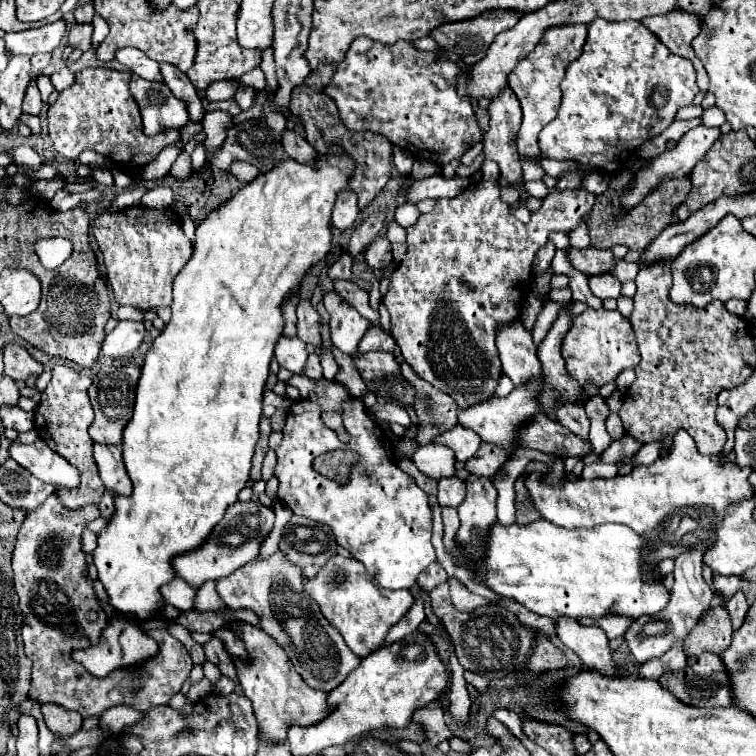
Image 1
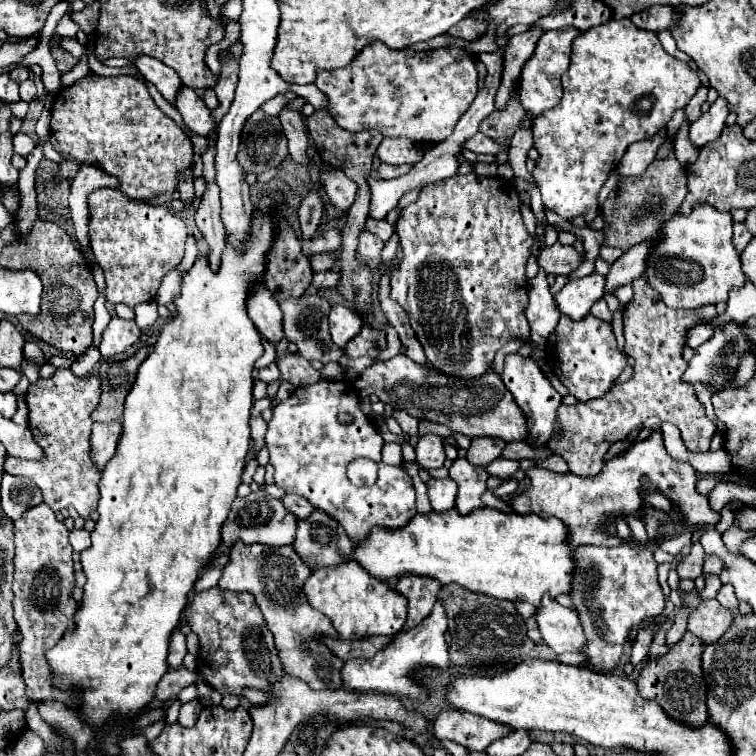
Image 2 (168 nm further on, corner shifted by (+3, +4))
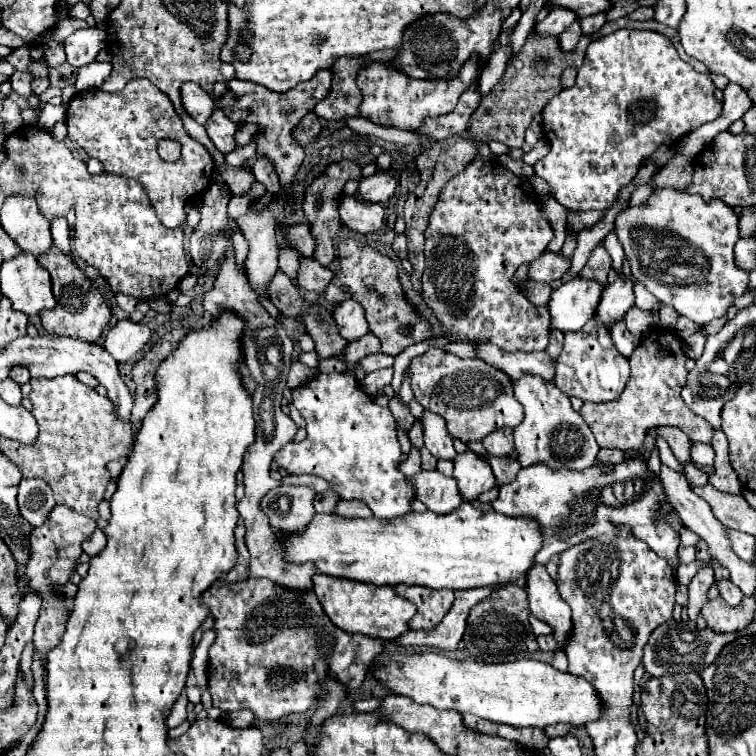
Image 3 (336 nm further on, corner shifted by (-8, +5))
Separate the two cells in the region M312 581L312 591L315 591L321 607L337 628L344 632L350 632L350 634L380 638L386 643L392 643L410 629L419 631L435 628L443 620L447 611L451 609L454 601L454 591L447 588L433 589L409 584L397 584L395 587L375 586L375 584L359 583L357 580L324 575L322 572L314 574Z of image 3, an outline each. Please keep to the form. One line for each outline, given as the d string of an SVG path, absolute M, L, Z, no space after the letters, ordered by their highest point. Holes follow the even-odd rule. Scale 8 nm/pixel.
M322 572L314 574L312 581L312 591L315 591L324 612L331 622L344 632L363 634L392 643L404 632L410 630L410 620L415 616L416 606L399 596L394 587L359 583L357 580L324 575Z
M397 584L395 592L416 606L416 613L410 620L410 629L431 630L443 620L454 601L451 589L433 589L417 585Z

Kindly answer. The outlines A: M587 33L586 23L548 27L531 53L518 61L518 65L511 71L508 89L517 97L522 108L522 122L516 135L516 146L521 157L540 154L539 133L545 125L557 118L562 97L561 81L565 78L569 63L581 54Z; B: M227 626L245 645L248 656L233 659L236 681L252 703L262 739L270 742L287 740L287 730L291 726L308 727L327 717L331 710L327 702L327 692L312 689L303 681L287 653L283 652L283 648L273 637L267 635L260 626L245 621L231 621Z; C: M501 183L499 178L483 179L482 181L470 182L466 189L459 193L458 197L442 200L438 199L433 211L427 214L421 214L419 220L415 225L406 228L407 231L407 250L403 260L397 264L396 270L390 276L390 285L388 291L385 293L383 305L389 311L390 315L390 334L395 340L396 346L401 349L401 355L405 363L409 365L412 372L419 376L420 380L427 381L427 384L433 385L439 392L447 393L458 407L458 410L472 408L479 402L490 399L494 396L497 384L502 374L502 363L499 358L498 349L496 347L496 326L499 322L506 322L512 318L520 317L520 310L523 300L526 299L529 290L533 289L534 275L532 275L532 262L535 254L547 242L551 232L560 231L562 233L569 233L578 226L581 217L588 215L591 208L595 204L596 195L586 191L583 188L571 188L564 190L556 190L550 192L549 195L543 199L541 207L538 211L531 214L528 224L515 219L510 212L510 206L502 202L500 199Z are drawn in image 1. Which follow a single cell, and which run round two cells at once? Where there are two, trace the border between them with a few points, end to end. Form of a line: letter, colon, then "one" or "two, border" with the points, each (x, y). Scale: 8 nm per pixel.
A: one
B: one
C: one

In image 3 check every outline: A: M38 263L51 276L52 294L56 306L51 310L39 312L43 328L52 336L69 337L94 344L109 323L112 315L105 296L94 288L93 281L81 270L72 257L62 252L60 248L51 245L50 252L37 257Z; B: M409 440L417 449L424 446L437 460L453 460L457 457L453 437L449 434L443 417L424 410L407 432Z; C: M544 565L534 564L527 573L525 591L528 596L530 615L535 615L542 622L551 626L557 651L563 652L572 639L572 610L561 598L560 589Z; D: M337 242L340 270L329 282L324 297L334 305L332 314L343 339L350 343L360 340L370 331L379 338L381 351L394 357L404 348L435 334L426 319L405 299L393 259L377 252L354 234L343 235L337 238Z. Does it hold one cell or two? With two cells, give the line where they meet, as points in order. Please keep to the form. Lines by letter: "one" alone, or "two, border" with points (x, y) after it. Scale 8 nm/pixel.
A: one
B: two, border (420, 419), (423, 432), (424, 445)
C: one
D: two, border (334, 306), (345, 299), (354, 299), (363, 309), (369, 330)

